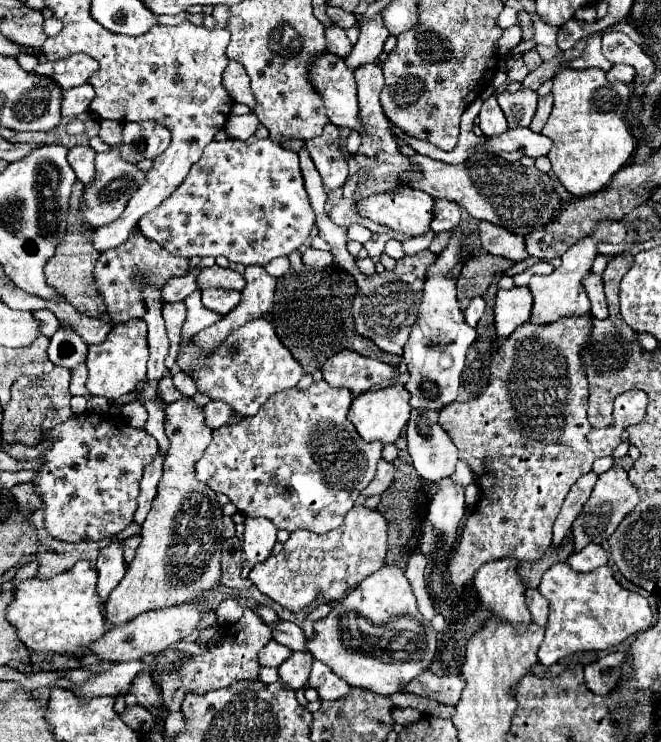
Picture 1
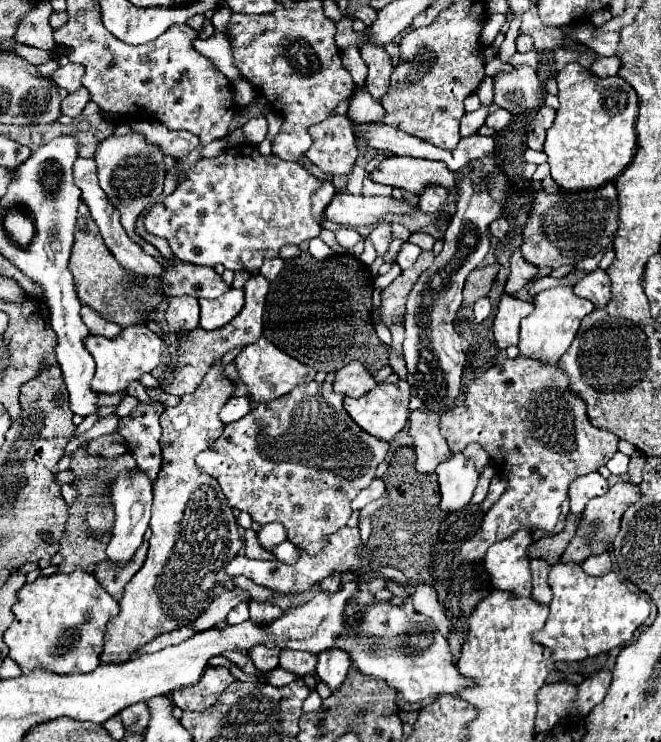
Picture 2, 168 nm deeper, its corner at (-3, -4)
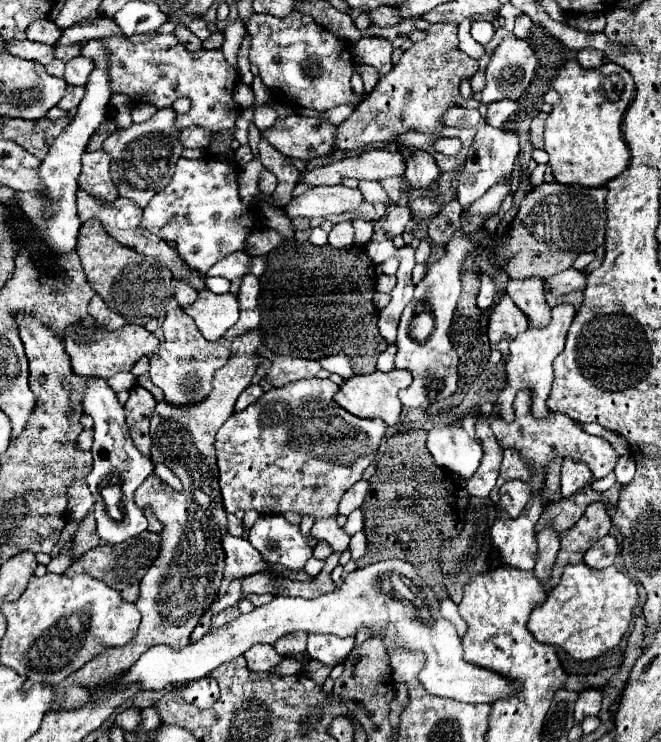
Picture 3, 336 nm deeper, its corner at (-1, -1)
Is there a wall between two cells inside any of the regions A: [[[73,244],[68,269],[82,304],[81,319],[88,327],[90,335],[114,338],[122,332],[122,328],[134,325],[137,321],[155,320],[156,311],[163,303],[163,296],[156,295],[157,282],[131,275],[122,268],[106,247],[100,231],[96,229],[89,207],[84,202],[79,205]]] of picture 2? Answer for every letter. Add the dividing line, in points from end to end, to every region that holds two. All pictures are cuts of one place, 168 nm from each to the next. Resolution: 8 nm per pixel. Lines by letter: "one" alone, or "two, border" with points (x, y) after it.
A: two, border (82, 306), (84, 304), (90, 306), (106, 320), (113, 321), (123, 327)

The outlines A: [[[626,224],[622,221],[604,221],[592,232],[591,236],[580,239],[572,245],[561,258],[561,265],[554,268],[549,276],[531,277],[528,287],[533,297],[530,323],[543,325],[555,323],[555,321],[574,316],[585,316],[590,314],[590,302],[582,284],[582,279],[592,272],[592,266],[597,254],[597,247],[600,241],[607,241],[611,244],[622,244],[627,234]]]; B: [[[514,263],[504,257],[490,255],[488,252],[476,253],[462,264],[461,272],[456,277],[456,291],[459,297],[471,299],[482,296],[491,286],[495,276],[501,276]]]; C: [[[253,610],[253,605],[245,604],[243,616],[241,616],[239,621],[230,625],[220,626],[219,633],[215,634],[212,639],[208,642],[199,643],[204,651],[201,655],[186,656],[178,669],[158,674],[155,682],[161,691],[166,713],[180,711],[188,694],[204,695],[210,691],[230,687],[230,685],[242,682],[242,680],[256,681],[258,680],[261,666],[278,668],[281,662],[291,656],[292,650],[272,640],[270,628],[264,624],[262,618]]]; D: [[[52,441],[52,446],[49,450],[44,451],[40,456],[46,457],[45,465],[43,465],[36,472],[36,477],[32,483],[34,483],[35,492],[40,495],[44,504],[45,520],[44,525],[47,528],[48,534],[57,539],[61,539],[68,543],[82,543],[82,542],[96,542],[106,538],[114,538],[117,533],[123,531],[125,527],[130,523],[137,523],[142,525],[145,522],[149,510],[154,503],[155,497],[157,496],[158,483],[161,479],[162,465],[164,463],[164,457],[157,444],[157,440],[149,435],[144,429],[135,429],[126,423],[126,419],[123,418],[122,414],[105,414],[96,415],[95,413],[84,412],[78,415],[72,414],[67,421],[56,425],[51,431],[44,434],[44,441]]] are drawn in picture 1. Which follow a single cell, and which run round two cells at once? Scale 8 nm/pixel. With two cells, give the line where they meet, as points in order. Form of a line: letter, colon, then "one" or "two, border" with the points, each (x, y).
A: one
B: one
C: two, border (272, 640), (269, 640), (258, 651), (257, 661), (262, 665)
D: two, border (158, 447), (152, 459), (142, 469), (137, 507), (133, 515), (134, 521)

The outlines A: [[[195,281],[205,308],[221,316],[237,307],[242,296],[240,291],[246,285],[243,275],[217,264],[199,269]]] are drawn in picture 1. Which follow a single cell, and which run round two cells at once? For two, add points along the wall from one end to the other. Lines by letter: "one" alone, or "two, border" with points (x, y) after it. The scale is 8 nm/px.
A: two, border (201, 291), (208, 287), (239, 291)

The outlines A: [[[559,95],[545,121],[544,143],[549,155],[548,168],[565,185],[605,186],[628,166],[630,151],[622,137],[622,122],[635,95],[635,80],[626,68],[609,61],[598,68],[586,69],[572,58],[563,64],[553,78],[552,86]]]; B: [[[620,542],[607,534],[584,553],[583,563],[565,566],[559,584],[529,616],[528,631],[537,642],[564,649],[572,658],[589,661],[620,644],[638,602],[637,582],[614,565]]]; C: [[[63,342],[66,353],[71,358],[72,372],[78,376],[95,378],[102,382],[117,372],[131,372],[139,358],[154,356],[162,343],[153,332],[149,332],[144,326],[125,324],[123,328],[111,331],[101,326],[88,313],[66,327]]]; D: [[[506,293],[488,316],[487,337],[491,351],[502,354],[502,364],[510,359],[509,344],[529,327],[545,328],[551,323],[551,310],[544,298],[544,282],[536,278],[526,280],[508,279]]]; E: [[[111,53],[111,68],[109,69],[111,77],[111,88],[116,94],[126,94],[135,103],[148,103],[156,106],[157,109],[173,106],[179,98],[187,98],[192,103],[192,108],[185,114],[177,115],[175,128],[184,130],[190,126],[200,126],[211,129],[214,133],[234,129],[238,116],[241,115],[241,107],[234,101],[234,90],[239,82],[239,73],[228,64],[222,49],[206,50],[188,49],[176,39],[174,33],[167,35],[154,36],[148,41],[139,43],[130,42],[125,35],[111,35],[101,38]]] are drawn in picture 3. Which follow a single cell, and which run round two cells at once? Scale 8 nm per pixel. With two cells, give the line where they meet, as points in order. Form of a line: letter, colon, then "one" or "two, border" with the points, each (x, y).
A: one
B: two, border (582, 563), (598, 569), (613, 565)
C: one
D: two, border (506, 292), (524, 314), (529, 325)
E: one

